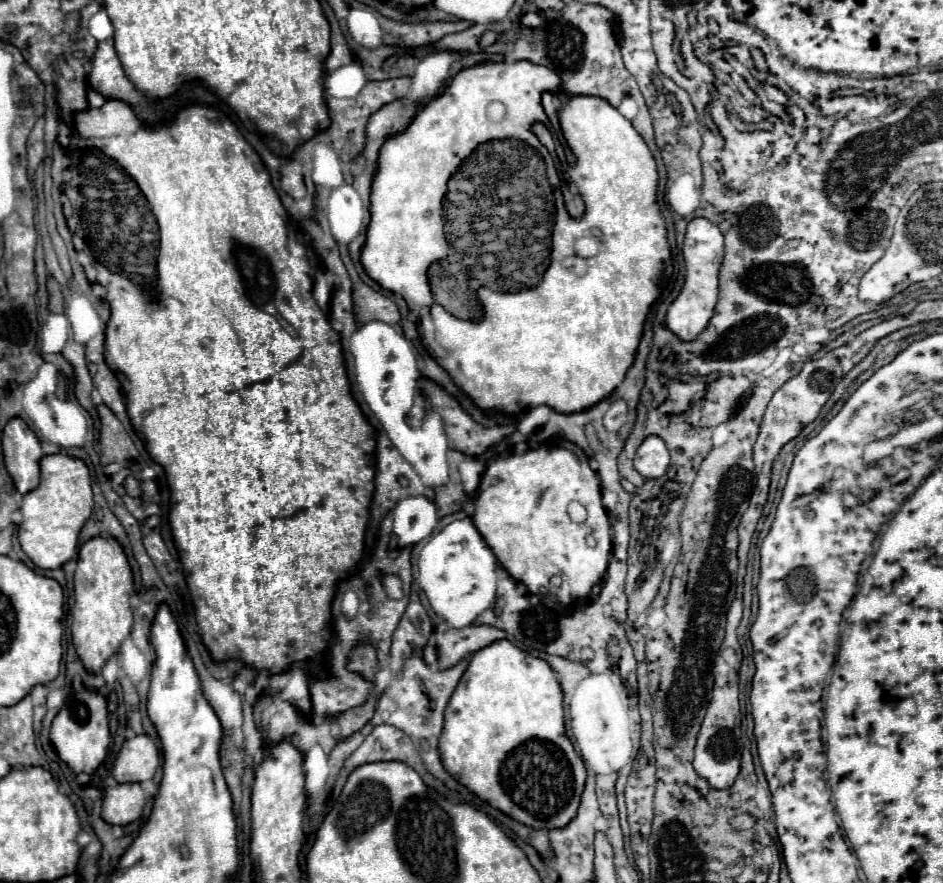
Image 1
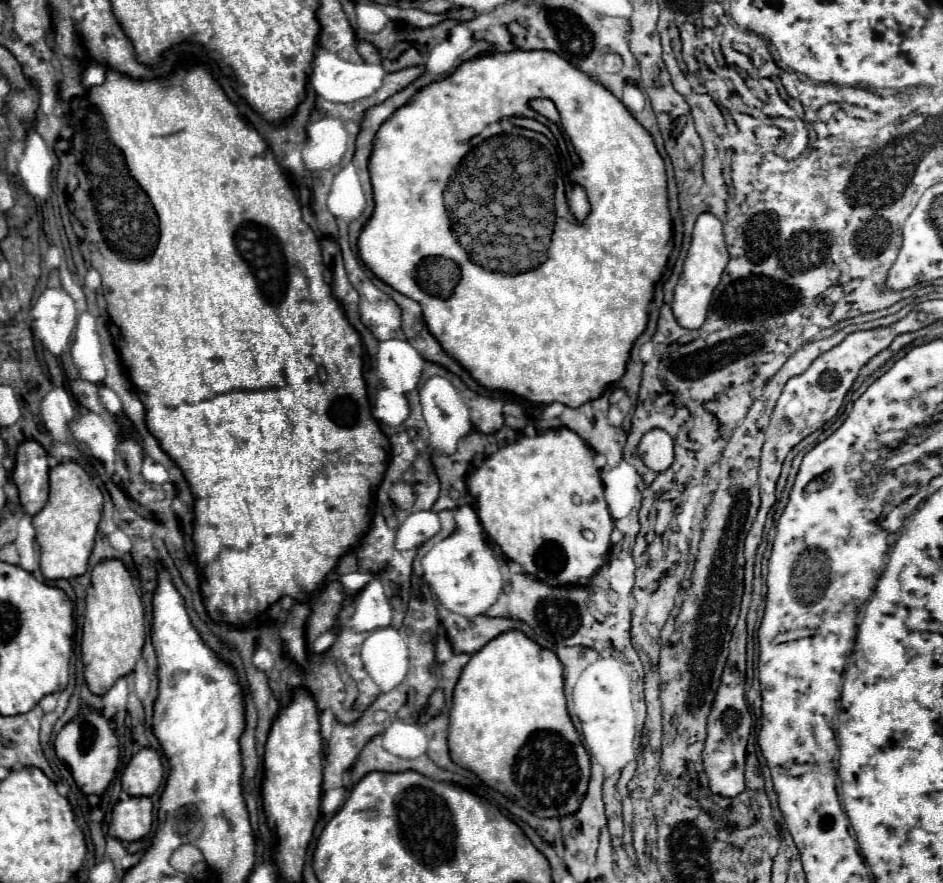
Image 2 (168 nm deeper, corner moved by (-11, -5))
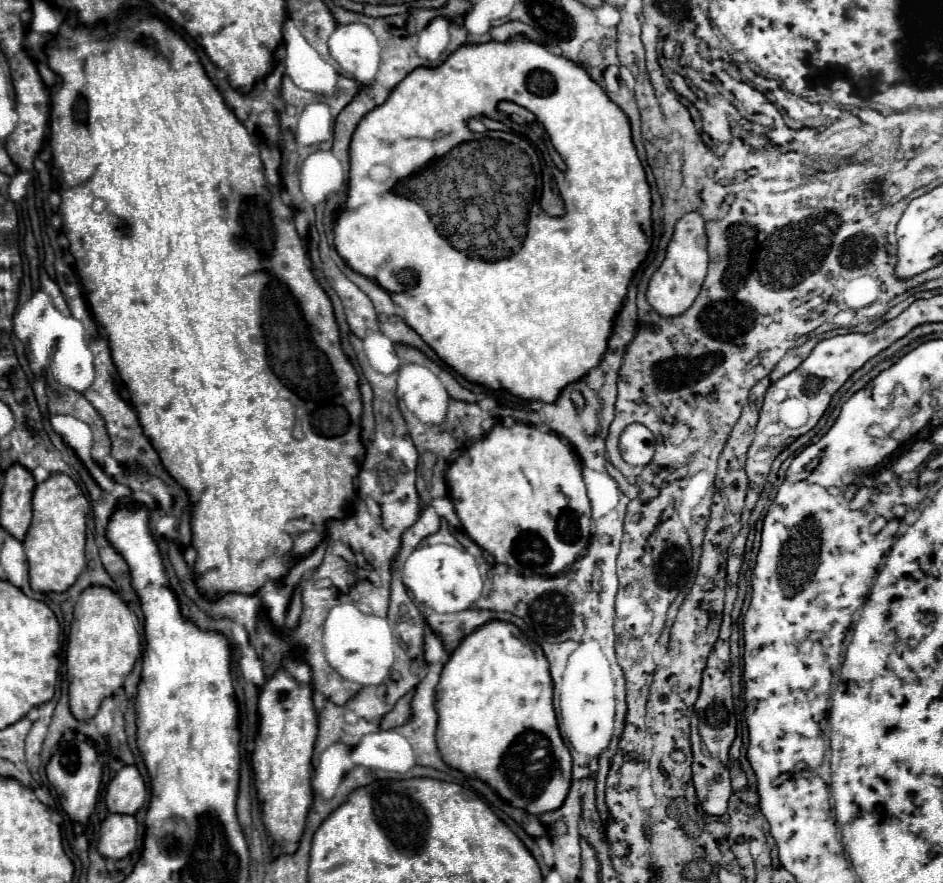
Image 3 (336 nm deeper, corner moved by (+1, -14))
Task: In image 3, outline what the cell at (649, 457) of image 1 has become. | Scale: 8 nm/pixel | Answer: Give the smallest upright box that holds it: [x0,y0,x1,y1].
[618,422,654,466]

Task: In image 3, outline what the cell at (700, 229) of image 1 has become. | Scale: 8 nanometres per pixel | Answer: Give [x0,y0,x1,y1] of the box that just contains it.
[646,212,708,316]

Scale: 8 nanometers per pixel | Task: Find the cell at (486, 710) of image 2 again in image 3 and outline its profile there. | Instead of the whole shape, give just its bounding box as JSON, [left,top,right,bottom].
[435,620,572,814]

